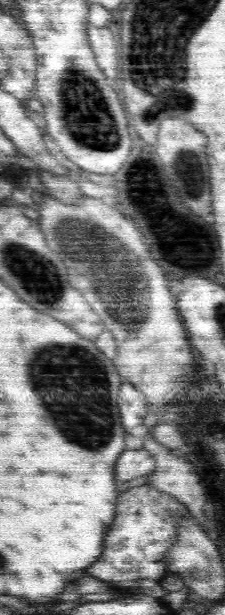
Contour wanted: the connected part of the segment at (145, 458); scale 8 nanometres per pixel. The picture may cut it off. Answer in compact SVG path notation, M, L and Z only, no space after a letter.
M144 448L125 449L117 460L116 480L127 482L135 478L150 477L156 470L156 458Z

